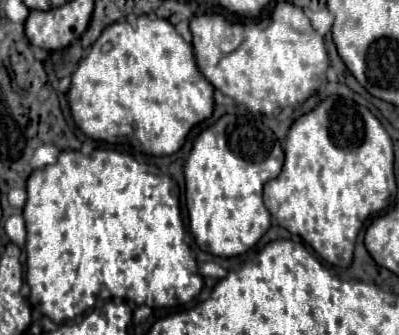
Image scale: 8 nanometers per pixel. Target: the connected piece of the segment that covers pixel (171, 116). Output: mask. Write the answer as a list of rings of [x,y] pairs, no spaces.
[[[139,16],[131,22],[115,22],[107,26],[101,36],[91,44],[89,54],[79,62],[71,76],[71,88],[67,92],[71,116],[75,124],[95,140],[129,142],[133,148],[153,154],[167,156],[177,152],[189,130],[213,114],[213,86],[199,72],[193,48],[175,30],[169,20]]]

